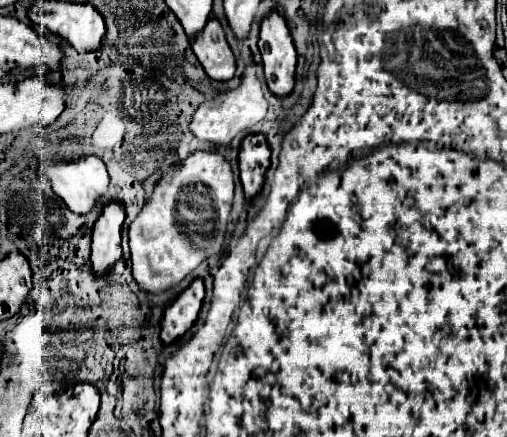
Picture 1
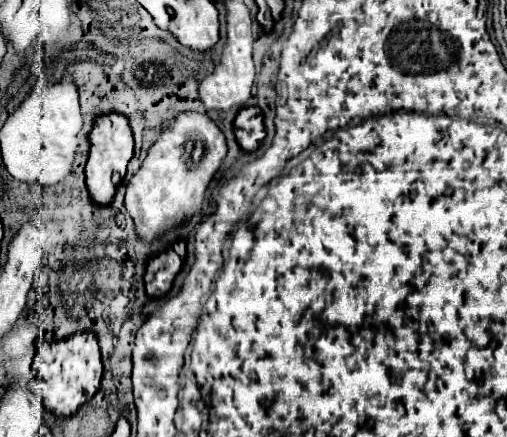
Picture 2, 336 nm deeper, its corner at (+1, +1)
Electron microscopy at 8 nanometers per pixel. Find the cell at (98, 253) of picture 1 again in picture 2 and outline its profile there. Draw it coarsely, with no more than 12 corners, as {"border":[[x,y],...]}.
{"border":[[124,116],[90,132],[86,186],[98,208],[112,204],[134,154]]}

